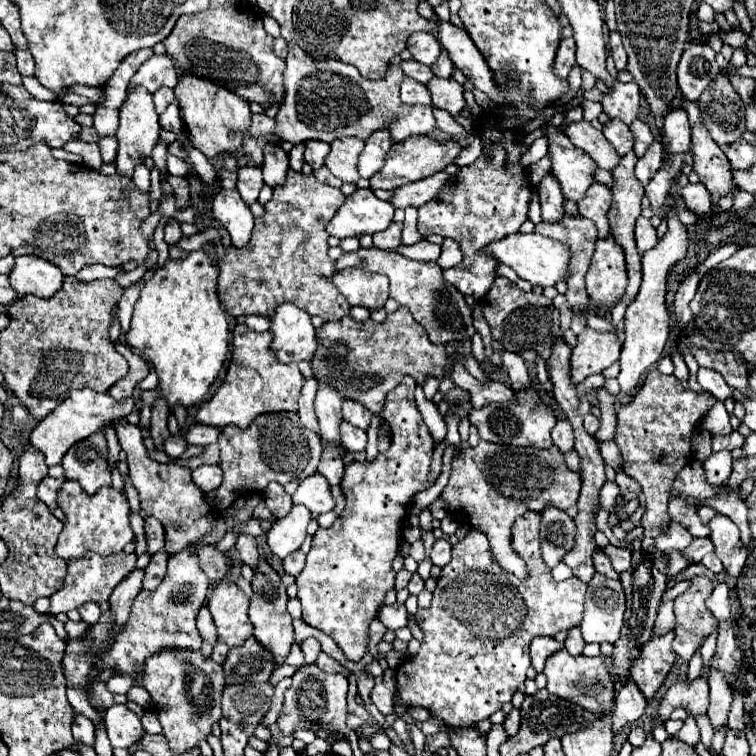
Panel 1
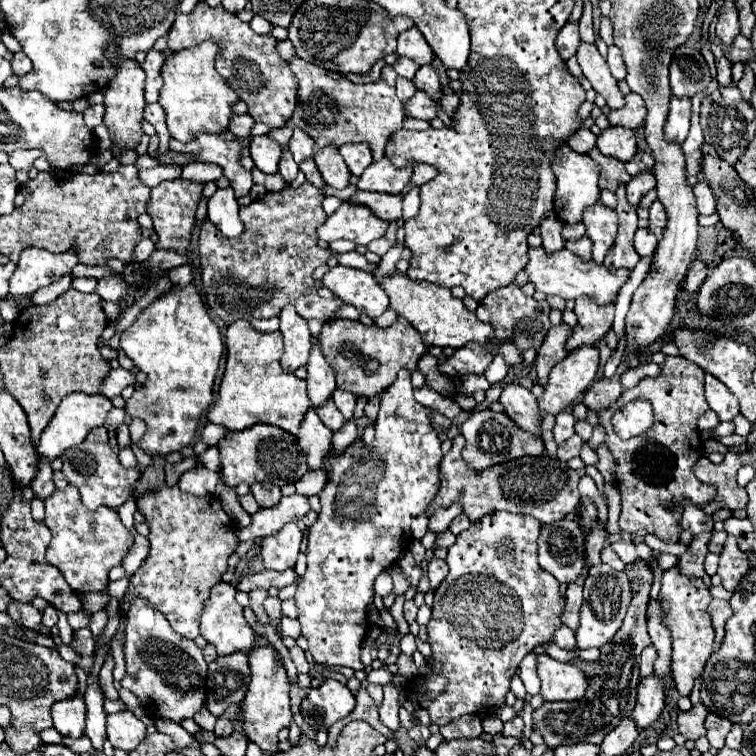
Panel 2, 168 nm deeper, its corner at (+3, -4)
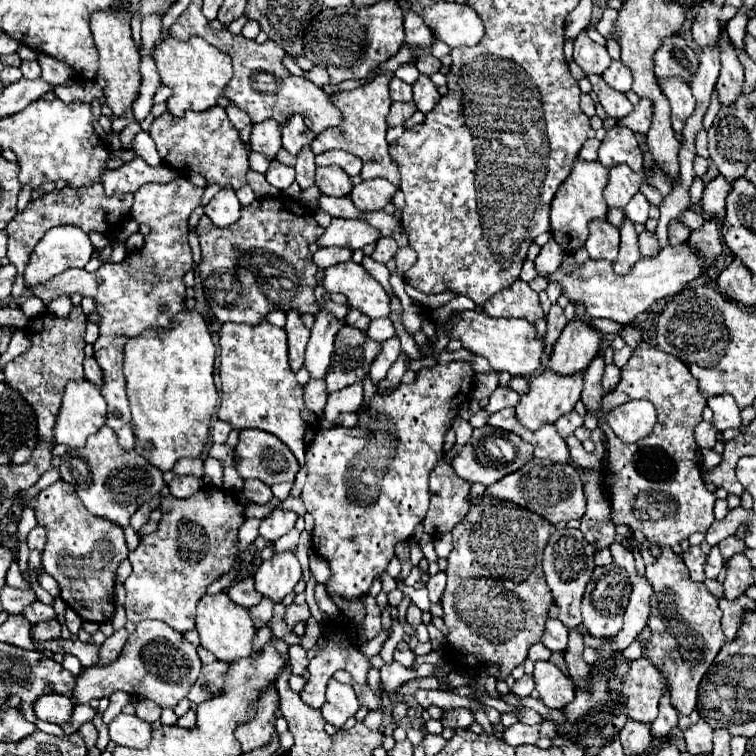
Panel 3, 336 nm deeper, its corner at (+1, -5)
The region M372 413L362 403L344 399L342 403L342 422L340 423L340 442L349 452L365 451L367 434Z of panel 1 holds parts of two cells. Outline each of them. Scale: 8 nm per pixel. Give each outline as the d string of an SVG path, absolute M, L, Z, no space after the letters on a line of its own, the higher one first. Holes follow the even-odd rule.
M344 399L342 403L342 419L358 427L368 430L372 413L362 403L356 403L350 399Z
M342 419L339 427L340 442L345 445L345 448L349 452L365 451L367 446L367 434L366 430L354 427L346 419Z

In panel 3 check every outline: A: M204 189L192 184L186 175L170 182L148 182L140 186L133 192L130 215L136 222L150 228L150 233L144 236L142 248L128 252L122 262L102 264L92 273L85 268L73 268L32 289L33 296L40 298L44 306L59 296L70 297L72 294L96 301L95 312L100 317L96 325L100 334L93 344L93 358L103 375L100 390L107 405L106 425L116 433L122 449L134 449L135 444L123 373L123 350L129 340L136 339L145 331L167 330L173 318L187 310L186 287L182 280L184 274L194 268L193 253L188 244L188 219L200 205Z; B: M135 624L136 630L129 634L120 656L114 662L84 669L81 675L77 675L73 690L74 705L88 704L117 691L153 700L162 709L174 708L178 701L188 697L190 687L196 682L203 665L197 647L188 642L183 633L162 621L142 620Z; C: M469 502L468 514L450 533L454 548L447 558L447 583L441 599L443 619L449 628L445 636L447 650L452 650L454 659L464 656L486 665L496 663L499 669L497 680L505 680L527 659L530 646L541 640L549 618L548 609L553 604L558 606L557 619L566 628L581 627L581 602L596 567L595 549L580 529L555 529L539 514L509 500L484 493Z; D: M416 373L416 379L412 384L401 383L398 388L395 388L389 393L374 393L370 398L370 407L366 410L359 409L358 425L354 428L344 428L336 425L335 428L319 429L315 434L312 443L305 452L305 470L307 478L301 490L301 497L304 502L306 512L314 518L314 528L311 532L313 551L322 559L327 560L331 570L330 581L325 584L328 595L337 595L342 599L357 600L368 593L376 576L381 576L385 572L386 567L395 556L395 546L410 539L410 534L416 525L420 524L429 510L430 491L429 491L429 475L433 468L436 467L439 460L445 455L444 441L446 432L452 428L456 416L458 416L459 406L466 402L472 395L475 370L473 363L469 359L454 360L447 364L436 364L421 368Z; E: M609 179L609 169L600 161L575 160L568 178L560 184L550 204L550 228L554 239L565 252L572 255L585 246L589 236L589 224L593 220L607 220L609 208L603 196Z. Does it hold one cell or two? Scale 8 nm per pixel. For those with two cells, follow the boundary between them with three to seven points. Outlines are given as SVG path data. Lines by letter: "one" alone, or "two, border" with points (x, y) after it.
A: one
B: one
C: two, border (555, 529), (547, 539), (542, 552), (542, 570), (553, 603)
D: one
E: one

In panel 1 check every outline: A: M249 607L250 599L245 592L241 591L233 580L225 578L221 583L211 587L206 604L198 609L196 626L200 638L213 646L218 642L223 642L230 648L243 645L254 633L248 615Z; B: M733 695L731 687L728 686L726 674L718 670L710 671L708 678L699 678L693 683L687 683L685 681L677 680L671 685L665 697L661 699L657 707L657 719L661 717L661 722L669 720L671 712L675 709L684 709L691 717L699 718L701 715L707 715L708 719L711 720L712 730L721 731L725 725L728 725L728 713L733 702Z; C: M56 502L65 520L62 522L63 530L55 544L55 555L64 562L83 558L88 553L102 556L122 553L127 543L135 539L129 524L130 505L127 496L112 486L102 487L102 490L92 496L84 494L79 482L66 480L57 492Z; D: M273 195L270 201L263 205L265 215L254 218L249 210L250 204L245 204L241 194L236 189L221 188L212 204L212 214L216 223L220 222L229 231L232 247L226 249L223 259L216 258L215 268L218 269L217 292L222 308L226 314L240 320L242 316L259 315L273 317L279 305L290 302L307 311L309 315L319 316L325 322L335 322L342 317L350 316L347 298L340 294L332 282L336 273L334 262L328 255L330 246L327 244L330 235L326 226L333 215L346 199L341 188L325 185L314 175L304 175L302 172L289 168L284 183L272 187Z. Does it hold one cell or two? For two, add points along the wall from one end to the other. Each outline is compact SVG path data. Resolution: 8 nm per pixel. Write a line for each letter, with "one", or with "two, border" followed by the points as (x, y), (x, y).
A: two, border (206, 604), (214, 622), (218, 641)
B: two, border (707, 678), (709, 701), (706, 714)
C: one
D: two, border (254, 218), (250, 238), (240, 247), (233, 246)

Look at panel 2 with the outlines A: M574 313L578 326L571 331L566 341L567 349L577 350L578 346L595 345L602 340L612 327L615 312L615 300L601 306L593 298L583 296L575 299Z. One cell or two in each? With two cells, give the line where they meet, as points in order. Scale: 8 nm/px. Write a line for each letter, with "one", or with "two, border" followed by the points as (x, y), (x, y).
A: one

